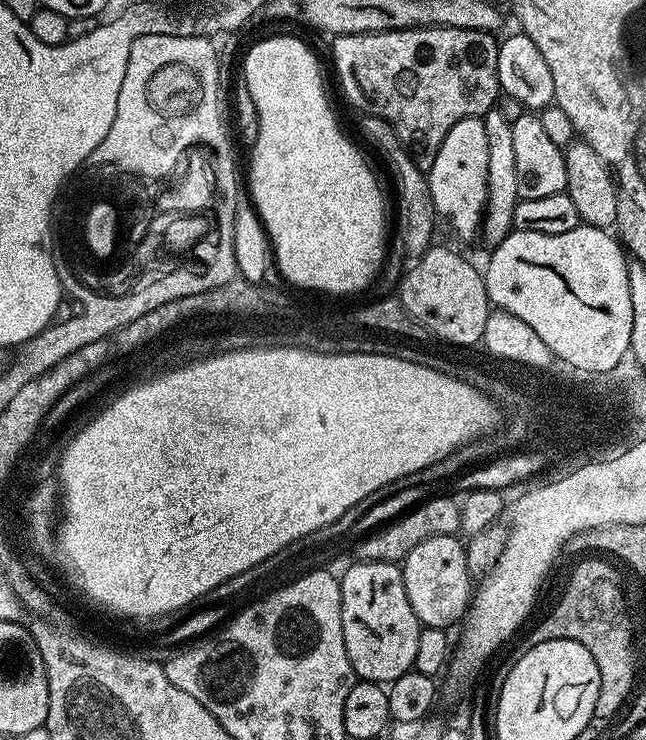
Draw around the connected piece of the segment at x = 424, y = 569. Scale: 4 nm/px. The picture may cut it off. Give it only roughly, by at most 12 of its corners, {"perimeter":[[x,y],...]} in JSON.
{"perimeter":[[426,538],[402,561],[423,627],[459,625],[470,603],[468,550]]}

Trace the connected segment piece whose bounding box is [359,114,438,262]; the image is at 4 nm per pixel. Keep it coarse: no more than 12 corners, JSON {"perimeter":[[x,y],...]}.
{"perimeter":[[361,115],[361,134],[396,175],[407,259],[433,247],[428,177],[390,122]]}

